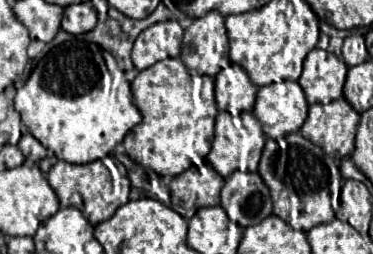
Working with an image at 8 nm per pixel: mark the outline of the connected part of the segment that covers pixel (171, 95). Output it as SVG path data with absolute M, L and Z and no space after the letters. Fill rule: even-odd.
M168 57L140 71L138 77L132 81L132 95L134 105L142 113L142 123L136 125L124 137L128 157L140 163L142 167L154 169L158 175L172 175L172 177L180 175L192 165L203 164L203 158L210 153L212 147L214 119L219 113L214 87L214 78L210 76L196 75L192 78L182 59ZM186 113L190 115L186 117Z

